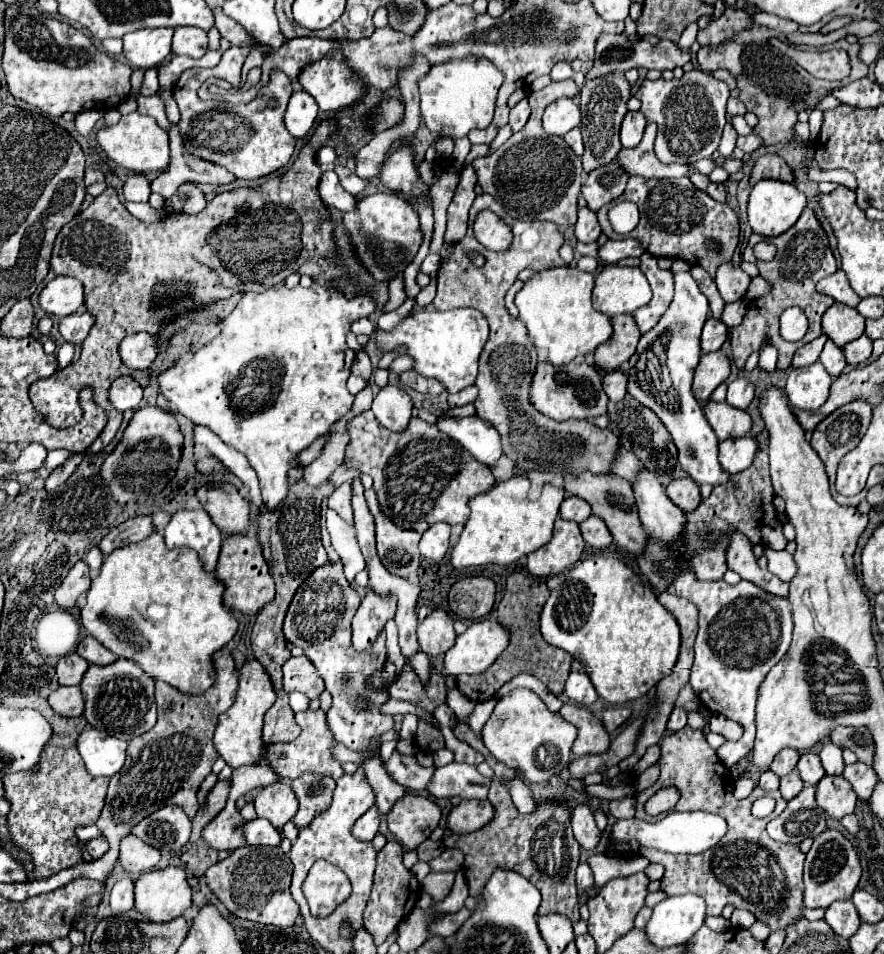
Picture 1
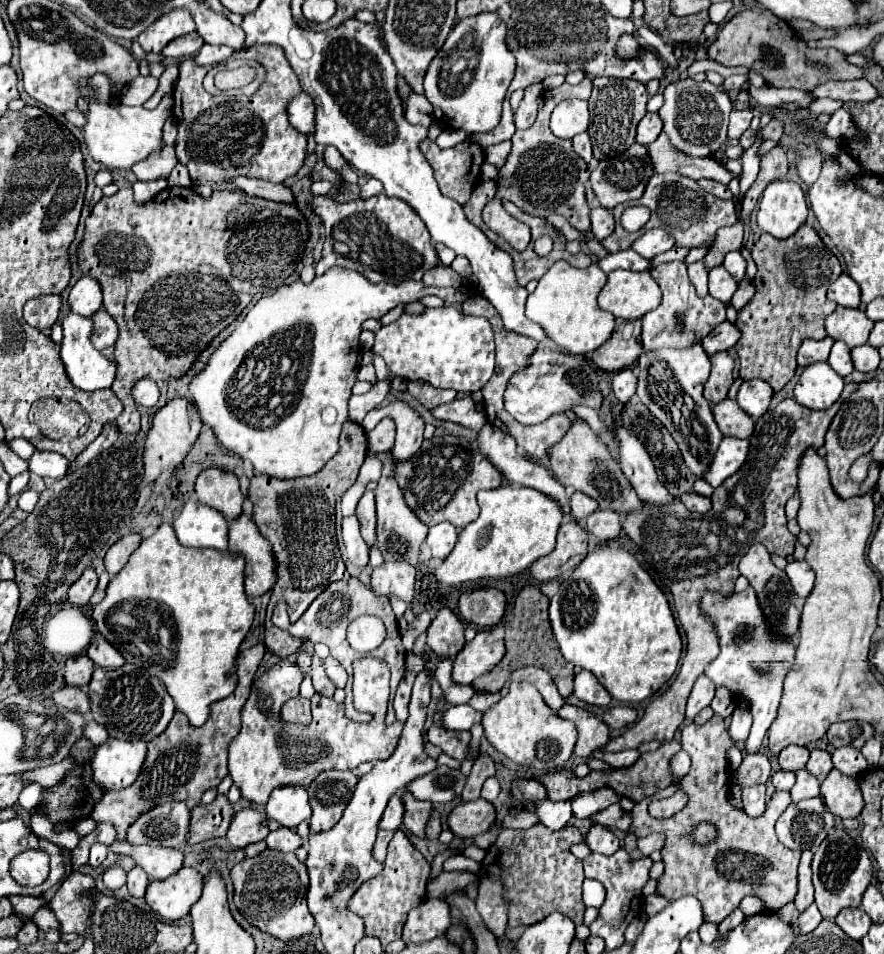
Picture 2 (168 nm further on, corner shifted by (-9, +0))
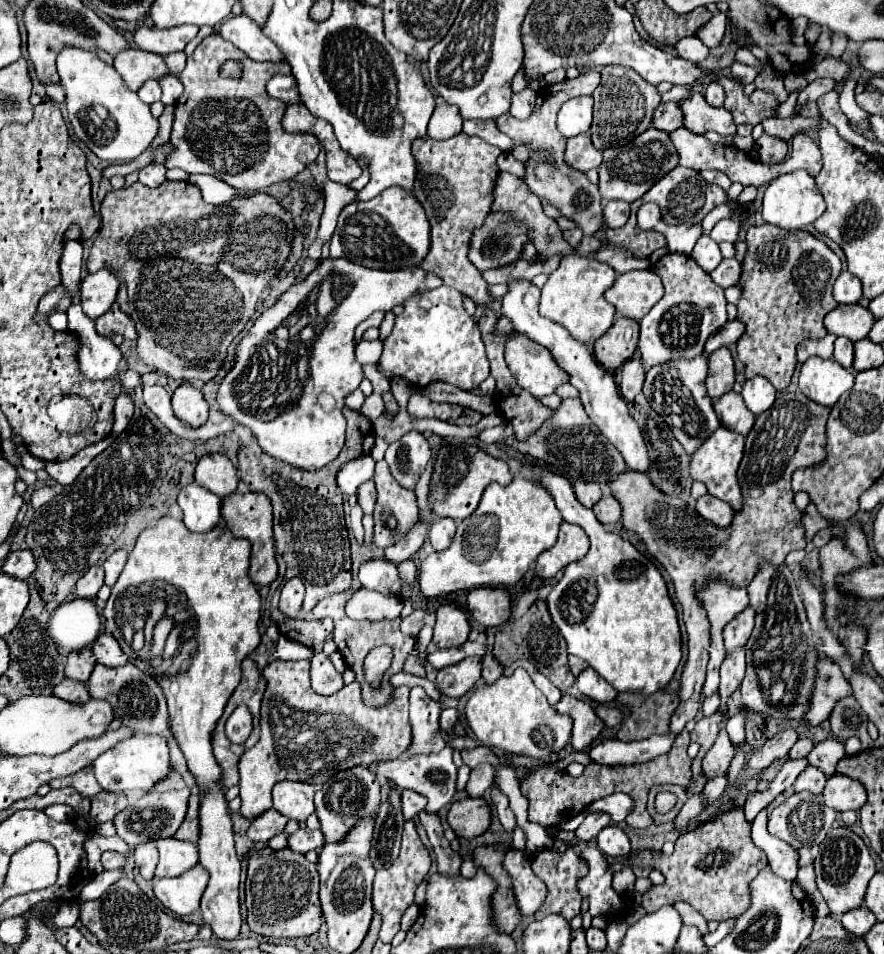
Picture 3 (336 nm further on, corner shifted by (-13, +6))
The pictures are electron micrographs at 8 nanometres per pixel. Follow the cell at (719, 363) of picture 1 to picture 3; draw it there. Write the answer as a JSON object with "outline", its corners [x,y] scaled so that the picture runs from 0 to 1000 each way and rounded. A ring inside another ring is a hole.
{"outline":[[[813,365],[800,373],[800,379],[802,379],[802,392],[798,405],[800,405],[800,413],[809,421],[816,413],[825,411],[831,403],[829,375],[822,365]]]}

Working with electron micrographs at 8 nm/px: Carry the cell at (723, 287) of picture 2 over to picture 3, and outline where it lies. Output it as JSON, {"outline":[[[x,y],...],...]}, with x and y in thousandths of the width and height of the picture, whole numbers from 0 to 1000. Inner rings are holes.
{"outline":[[[827,270],[827,273],[818,273],[807,285],[804,285],[804,291],[816,300],[816,302],[825,302],[825,300],[831,300],[834,294],[838,289],[838,277],[836,273]]]}

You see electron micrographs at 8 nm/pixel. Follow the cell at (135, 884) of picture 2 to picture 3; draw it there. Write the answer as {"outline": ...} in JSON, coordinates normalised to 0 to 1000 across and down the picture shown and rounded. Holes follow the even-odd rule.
{"outline":[[[175,883],[157,885],[150,893],[150,899],[153,899],[153,908],[157,910],[157,916],[164,922],[171,922],[175,908],[178,908],[178,887],[175,887]]]}

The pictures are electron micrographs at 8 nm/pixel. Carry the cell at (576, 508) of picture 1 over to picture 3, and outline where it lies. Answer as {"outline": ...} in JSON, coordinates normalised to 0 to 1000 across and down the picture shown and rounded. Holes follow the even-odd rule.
{"outline":[[[650,505],[648,507],[650,514],[650,522],[662,530],[662,532],[671,532],[678,524],[680,524],[680,512],[675,505]]]}

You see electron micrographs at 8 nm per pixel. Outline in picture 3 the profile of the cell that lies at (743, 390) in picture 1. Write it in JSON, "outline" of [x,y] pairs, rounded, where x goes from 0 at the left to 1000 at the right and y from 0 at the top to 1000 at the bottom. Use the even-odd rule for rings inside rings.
{"outline":[[[854,394],[854,396],[845,398],[838,413],[840,413],[840,417],[843,417],[845,428],[847,428],[854,436],[863,434],[863,432],[865,432],[870,426],[874,426],[874,421],[877,421],[877,407],[874,407],[874,403],[872,403],[870,398],[865,398],[863,394]]]}

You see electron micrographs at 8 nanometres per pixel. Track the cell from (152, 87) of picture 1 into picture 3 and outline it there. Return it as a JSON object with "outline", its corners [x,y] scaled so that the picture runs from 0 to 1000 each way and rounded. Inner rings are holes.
{"outline":[[[169,84],[164,86],[164,90],[155,96],[155,101],[164,107],[164,109],[173,109],[182,103],[182,90],[175,86],[175,84]]]}

